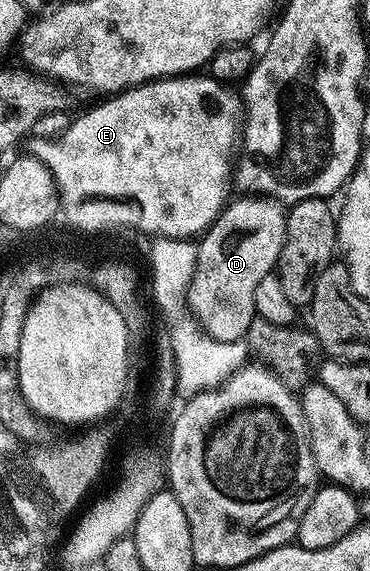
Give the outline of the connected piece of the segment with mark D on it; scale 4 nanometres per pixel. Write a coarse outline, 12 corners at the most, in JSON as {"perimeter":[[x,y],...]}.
{"perimeter":[[231,199],[197,241],[190,307],[243,339],[278,267],[281,200]]}

